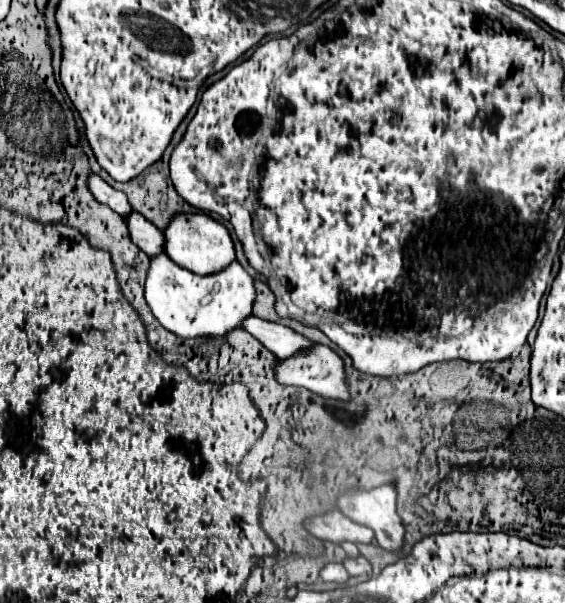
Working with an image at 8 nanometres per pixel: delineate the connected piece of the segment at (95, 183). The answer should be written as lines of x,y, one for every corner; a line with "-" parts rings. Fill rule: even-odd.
90,175
88,187
90,187
92,195
96,197
96,201
108,205
110,209
114,209
116,213
120,213
122,217
128,217
128,215
134,211
132,205
128,203
128,197
126,197
122,191
110,187
110,185
108,185
106,181
102,181
98,175

